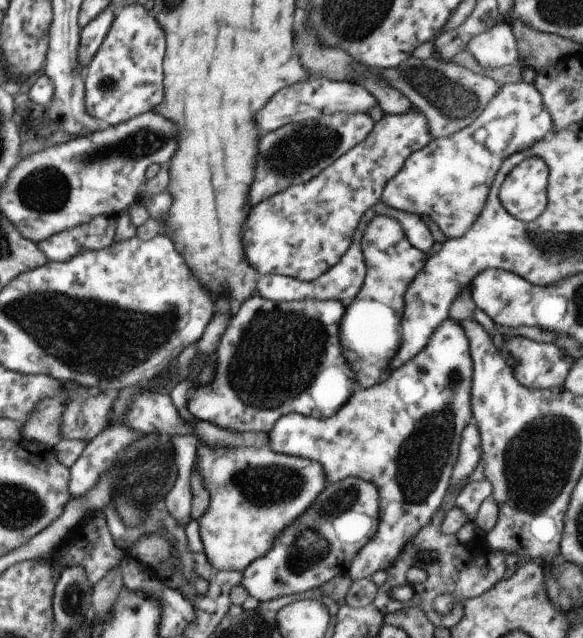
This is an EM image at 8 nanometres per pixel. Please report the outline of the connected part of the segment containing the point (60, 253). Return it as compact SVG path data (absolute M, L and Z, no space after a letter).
M115 213L96 215L86 225L76 225L66 232L56 233L40 241L36 247L44 255L46 262L64 262L72 259L82 249L98 250L113 243Z

